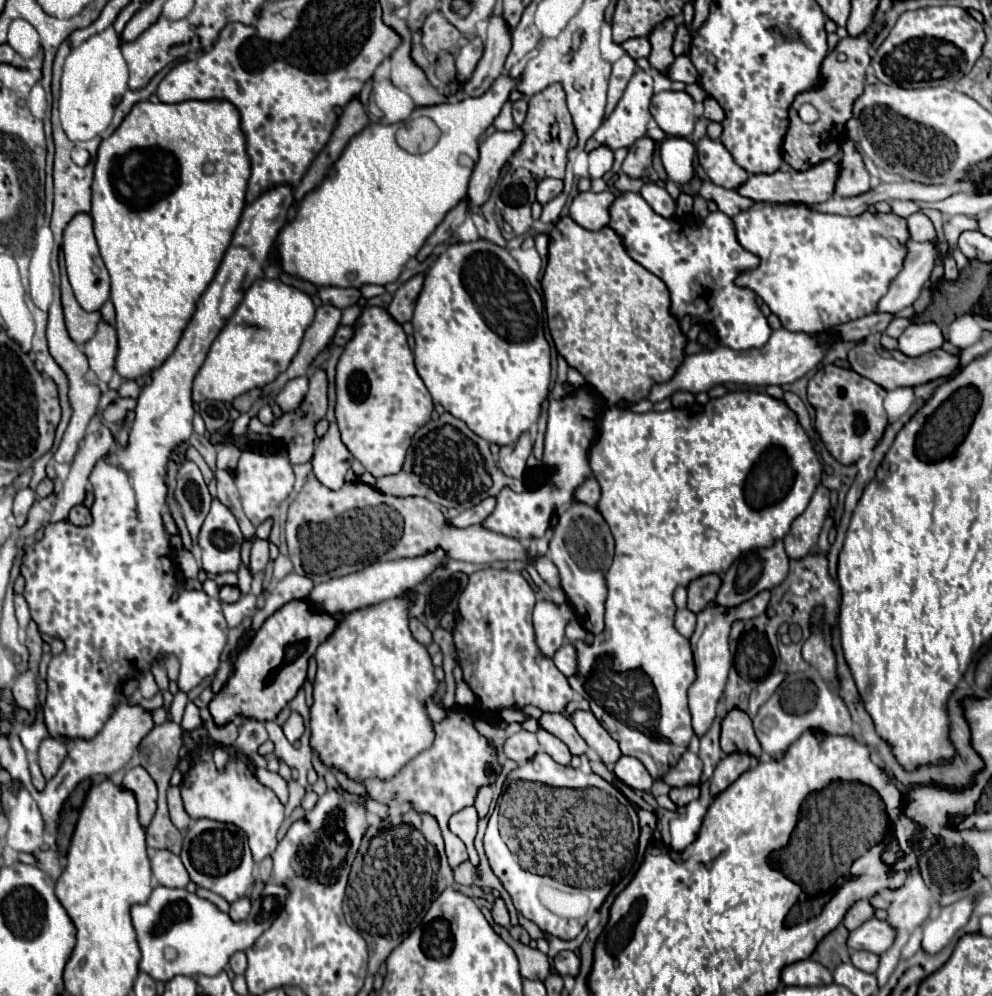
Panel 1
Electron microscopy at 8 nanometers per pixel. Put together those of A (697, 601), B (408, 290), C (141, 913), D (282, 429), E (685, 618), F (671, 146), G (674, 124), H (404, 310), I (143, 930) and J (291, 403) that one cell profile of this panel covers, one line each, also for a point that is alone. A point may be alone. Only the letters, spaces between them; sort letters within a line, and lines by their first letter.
A
B H
C I
D
E
F
G
J

